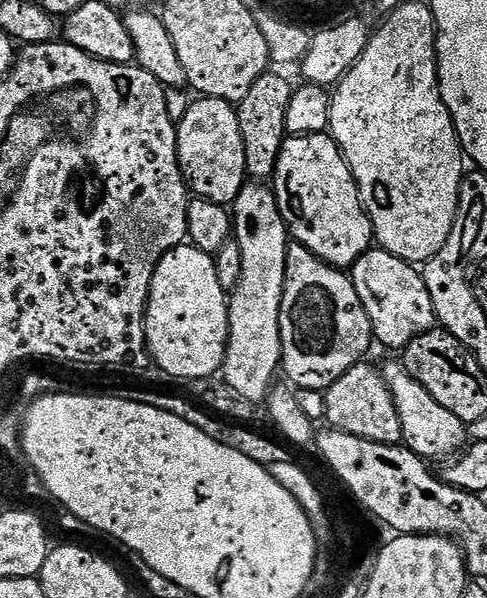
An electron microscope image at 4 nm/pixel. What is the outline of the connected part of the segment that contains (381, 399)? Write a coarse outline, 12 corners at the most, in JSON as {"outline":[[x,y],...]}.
{"outline":[[355,363],[324,392],[329,428],[403,444],[379,366]]}

